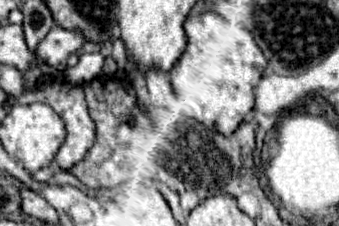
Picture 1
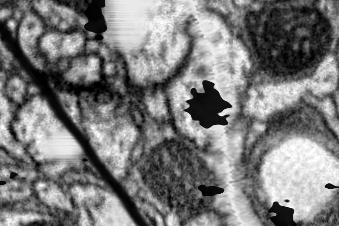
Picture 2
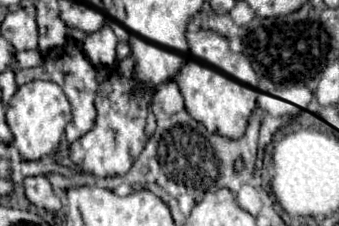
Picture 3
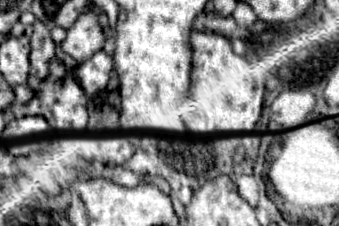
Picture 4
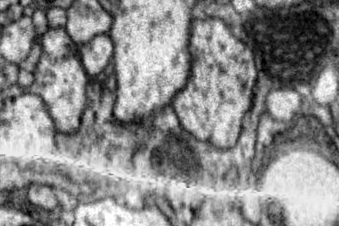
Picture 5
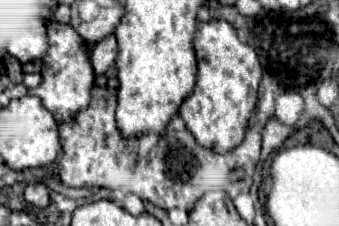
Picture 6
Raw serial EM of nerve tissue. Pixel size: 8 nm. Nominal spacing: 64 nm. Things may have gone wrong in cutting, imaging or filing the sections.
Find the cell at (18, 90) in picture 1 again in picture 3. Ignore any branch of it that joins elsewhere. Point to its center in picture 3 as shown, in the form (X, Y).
(27, 60)

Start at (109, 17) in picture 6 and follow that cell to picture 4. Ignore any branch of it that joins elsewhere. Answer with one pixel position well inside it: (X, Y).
(85, 39)

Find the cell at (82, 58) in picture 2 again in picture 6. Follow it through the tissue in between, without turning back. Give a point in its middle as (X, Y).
(103, 55)

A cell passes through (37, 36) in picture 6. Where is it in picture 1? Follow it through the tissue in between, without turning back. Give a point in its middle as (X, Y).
(8, 46)

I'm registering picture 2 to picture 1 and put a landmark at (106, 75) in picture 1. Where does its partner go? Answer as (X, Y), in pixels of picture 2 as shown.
(100, 81)

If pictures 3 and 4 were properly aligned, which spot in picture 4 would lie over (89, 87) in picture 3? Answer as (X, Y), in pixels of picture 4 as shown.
(81, 119)

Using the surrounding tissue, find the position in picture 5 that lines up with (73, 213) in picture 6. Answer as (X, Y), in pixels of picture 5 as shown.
(78, 213)

